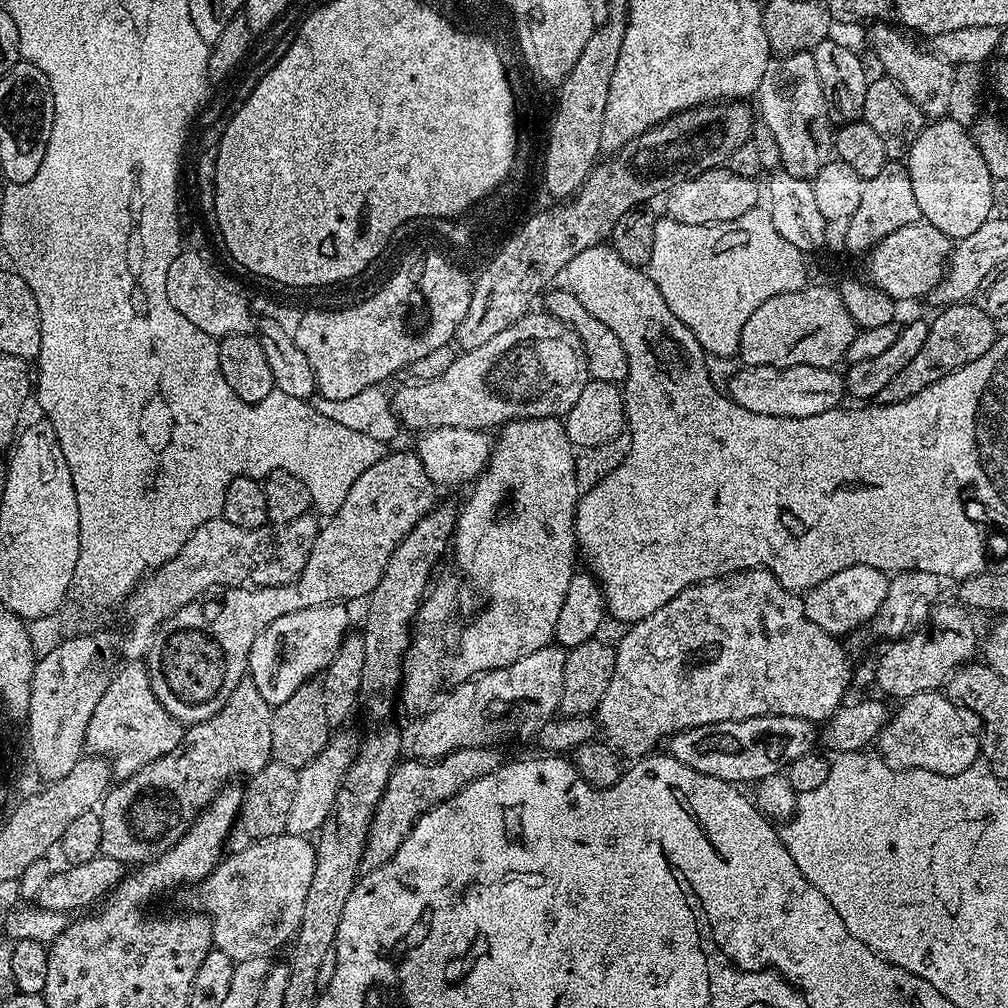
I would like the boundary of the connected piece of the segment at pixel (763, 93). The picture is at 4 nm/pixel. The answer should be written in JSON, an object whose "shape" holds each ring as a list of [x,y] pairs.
{"shape":[[[811,52],[769,60],[766,74],[762,74],[759,100],[759,119],[770,126],[770,134],[774,134],[774,142],[778,142],[780,168],[803,180],[811,180],[834,156],[834,128],[828,119],[822,82],[818,82],[818,70]]]}

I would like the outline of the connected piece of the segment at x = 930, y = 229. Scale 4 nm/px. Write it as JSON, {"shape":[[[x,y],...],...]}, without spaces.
{"shape":[[[927,222],[902,226],[894,230],[894,234],[886,234],[886,238],[882,238],[882,242],[875,244],[867,253],[867,279],[897,302],[927,297],[939,283],[953,245],[953,241],[942,234],[938,226],[930,226]]]}

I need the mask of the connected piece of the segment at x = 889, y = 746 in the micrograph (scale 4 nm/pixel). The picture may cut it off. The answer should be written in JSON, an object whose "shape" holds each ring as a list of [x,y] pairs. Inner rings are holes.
{"shape":[[[943,691],[923,692],[909,696],[899,705],[900,709],[893,711],[875,739],[878,755],[891,768],[917,768],[934,774],[953,776],[962,770],[973,767],[980,756],[980,734],[978,725],[973,717],[964,708],[960,708]]]}

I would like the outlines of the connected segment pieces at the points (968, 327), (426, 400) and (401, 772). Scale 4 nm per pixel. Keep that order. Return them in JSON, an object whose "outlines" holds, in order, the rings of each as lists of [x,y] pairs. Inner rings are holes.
{"outlines":[[[[974,302],[950,304],[935,314],[936,318],[929,321],[926,341],[923,342],[922,348],[908,366],[902,366],[902,370],[898,370],[898,374],[894,374],[890,382],[886,382],[886,386],[875,398],[877,405],[897,404],[914,398],[914,394],[922,394],[926,386],[941,380],[946,373],[982,357],[996,341],[995,319]]],[[[532,310],[522,318],[518,318],[514,326],[506,326],[502,334],[494,334],[490,342],[461,351],[456,360],[450,362],[446,374],[421,384],[405,383],[405,388],[398,389],[391,397],[392,409],[405,429],[408,427],[416,428],[415,430],[442,426],[496,430],[510,423],[511,420],[529,420],[547,416],[563,418],[574,406],[574,402],[578,402],[578,394],[582,394],[582,386],[590,382],[585,372],[587,366],[584,347],[580,345],[575,330],[566,322],[554,318],[546,310],[540,312]]],[[[496,746],[459,748],[440,760],[401,759],[390,774],[390,782],[386,782],[386,790],[376,807],[362,854],[361,873],[373,872],[378,870],[378,866],[390,862],[390,858],[394,858],[398,846],[402,846],[402,842],[408,837],[423,812],[430,811],[435,804],[458,794],[460,790],[470,786],[470,782],[486,778],[486,774],[498,770],[506,760],[506,756],[503,756],[500,750]]]]}

